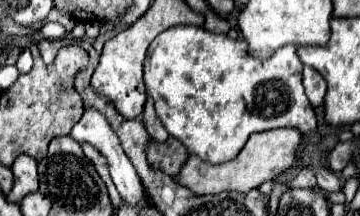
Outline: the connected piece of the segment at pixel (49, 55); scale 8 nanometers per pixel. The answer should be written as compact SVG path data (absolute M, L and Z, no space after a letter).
M59 38L59 40L39 40L39 42L37 42L37 46L39 46L39 52L41 52L43 62L45 62L45 64L53 62L53 60L55 60L57 50L59 50L63 44L67 44L67 40L65 40L65 38Z

